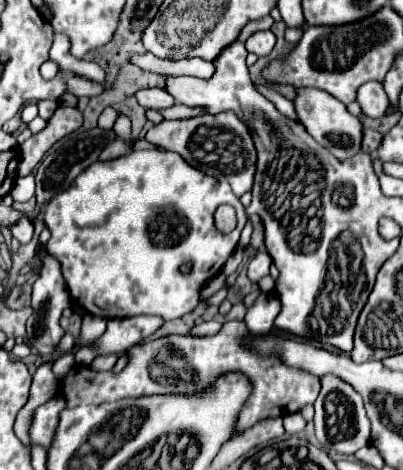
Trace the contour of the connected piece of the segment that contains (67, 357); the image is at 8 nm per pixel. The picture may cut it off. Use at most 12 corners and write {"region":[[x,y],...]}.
{"region":[[75,352],[58,358],[52,372],[59,380],[75,366]]}

